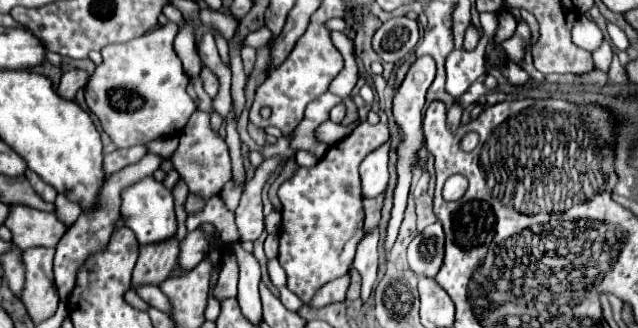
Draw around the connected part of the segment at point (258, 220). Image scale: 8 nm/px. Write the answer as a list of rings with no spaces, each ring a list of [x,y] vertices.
[[[278,157],[266,159],[258,169],[256,175],[246,181],[240,203],[236,207],[236,227],[240,233],[240,241],[256,241],[264,231],[264,215],[262,215],[262,199],[260,191],[264,181],[270,177],[270,173],[280,165]]]

